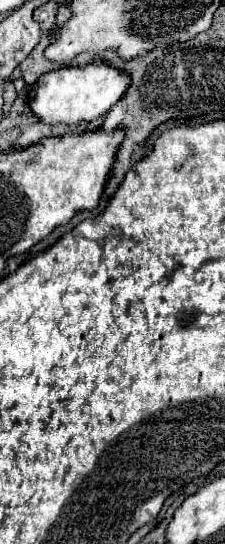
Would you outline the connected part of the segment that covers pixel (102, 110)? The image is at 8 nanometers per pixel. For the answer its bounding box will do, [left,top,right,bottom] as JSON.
[31,58,129,124]

